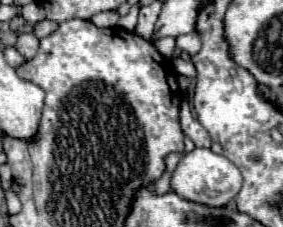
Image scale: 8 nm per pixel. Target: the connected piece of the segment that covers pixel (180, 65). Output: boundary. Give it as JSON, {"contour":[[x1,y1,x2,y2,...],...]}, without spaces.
{"contour":[[176,58,173,61,173,67,178,75,183,75,191,79,196,78,196,69,194,65,191,65,190,61,185,61,181,58]]}

